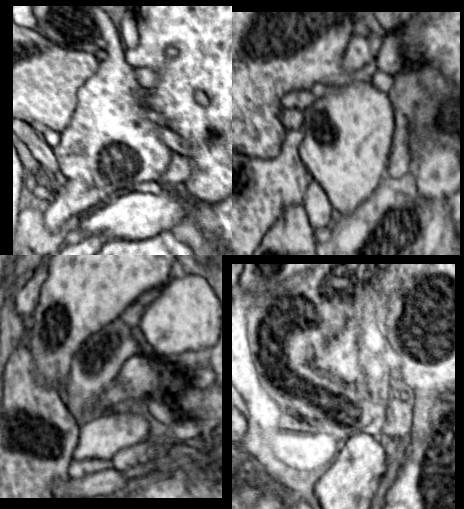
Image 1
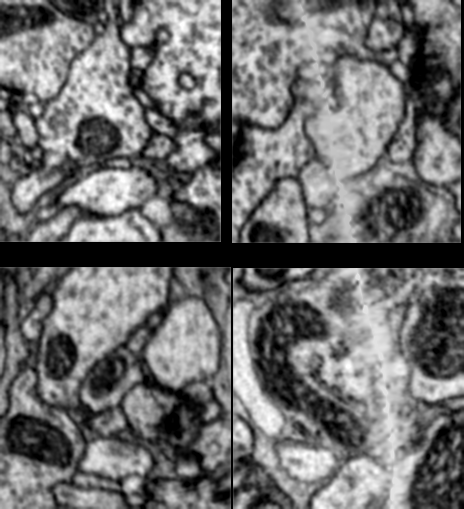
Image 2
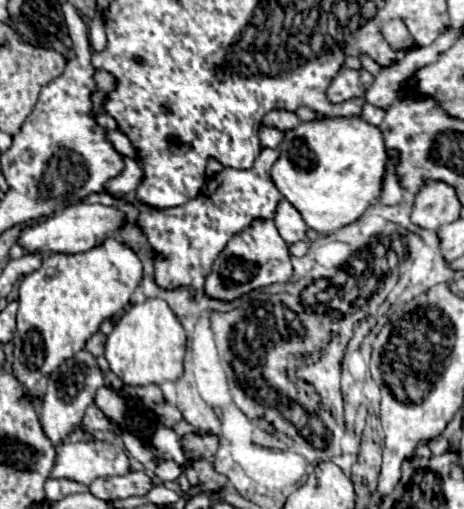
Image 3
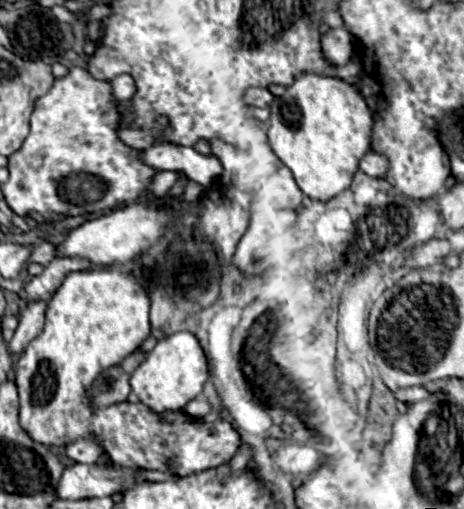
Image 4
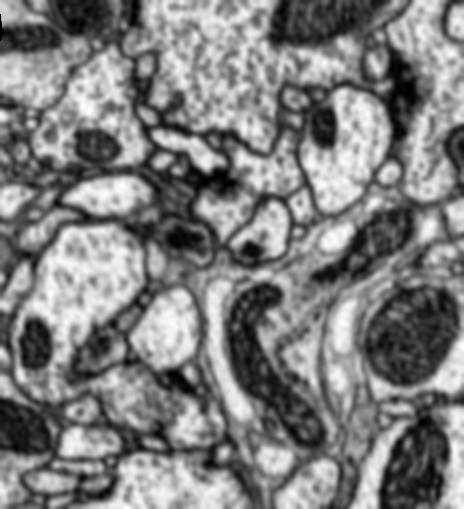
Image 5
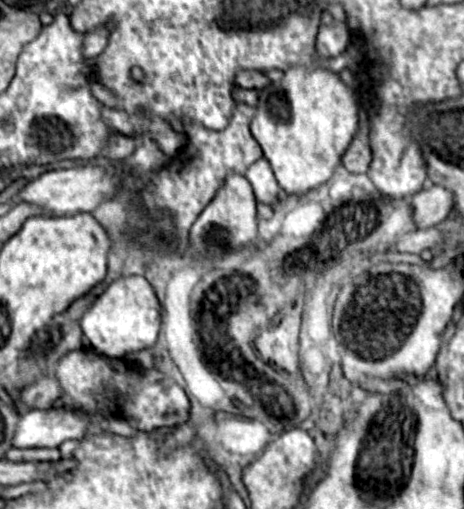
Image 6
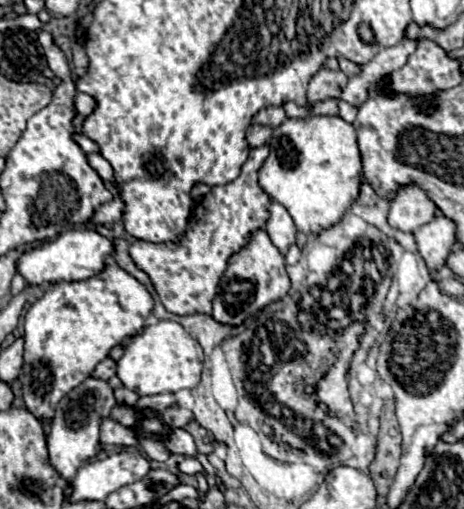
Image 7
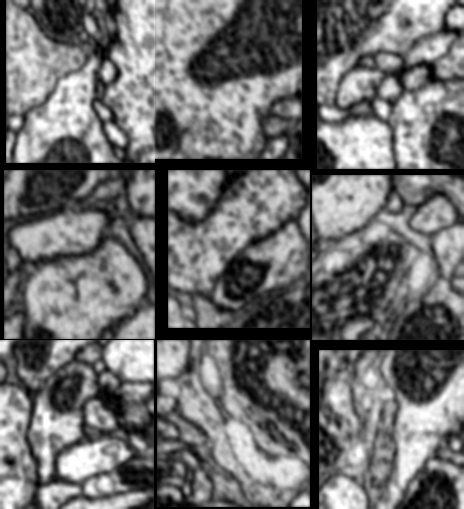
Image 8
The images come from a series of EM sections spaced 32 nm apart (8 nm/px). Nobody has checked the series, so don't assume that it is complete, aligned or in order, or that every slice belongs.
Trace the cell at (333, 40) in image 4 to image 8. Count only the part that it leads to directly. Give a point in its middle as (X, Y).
(360, 85)

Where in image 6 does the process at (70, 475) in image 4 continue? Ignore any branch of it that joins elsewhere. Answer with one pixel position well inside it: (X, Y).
(47, 428)

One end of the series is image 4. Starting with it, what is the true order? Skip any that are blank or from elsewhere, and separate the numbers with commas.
4, 5, 6, 2, 1, 3, 7, 8

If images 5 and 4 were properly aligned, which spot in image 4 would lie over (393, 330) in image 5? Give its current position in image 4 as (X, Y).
(397, 327)

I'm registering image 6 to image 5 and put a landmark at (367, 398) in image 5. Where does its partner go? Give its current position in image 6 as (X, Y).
(339, 376)

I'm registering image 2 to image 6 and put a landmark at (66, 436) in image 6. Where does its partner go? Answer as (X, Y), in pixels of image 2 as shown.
(129, 471)

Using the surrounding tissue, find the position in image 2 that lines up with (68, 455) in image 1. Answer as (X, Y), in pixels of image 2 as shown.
(74, 464)

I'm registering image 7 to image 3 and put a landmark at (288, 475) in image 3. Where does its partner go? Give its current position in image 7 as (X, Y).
(297, 486)

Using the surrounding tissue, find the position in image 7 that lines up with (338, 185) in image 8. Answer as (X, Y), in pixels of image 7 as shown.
(309, 177)

